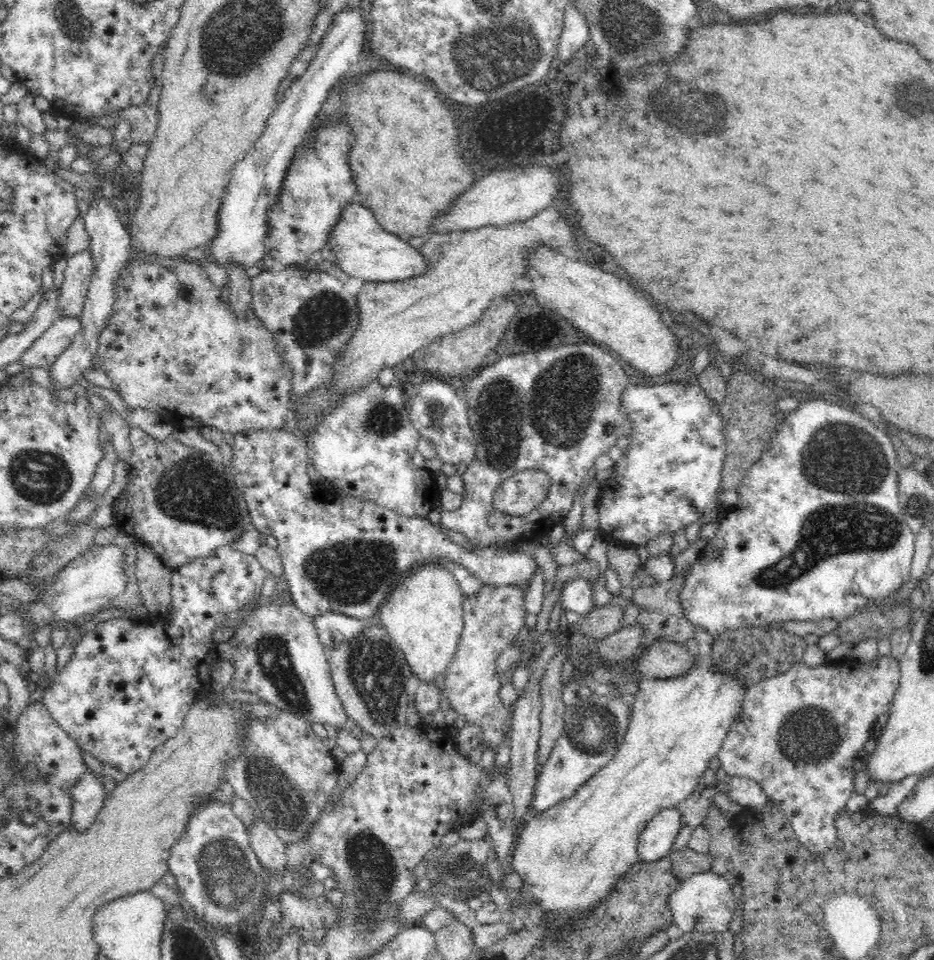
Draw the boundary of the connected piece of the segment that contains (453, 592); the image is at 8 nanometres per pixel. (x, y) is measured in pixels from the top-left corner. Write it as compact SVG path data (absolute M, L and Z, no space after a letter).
M429 563L413 568L404 575L397 586L390 592L386 601L379 607L376 622L384 626L393 642L401 648L406 662L419 682L434 682L438 676L444 675L448 664L454 660L464 627L462 591L454 579L454 575L442 564Z

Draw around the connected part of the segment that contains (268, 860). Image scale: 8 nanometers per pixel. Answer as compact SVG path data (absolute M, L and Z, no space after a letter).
M255 816L248 836L262 866L270 872L286 868L286 846L273 828Z

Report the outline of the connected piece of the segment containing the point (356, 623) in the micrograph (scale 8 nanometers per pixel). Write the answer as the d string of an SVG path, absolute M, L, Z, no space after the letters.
M326 612L314 620L320 642L328 651L344 642L350 642L369 626L364 619L356 619L340 612Z

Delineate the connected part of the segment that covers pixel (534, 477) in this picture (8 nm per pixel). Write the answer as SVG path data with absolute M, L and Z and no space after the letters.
M542 470L516 472L498 488L493 506L502 516L526 517L546 500L550 484L552 481Z

